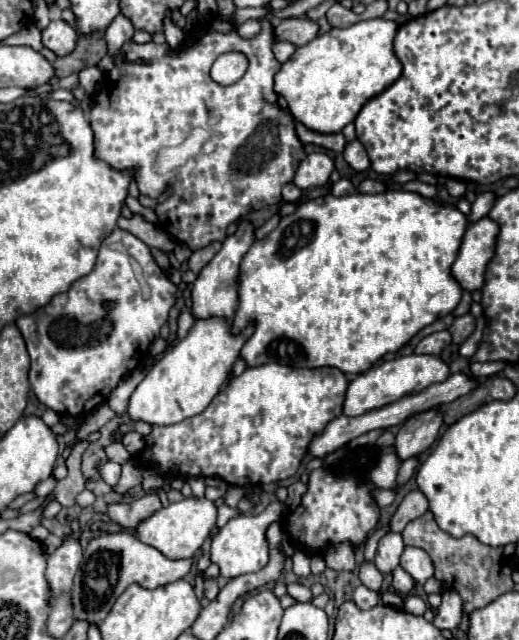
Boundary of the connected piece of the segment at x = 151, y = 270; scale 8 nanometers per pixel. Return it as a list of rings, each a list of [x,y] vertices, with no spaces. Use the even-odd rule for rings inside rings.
[[[115,228],[103,240],[97,264],[89,276],[79,278],[69,292],[55,296],[51,304],[39,308],[35,314],[21,316],[17,320],[31,356],[29,382],[39,402],[53,408],[61,416],[83,416],[95,410],[95,406],[105,404],[123,376],[133,372],[143,362],[151,342],[159,336],[161,326],[167,322],[175,300],[177,288],[157,266],[149,246],[131,232]]]

